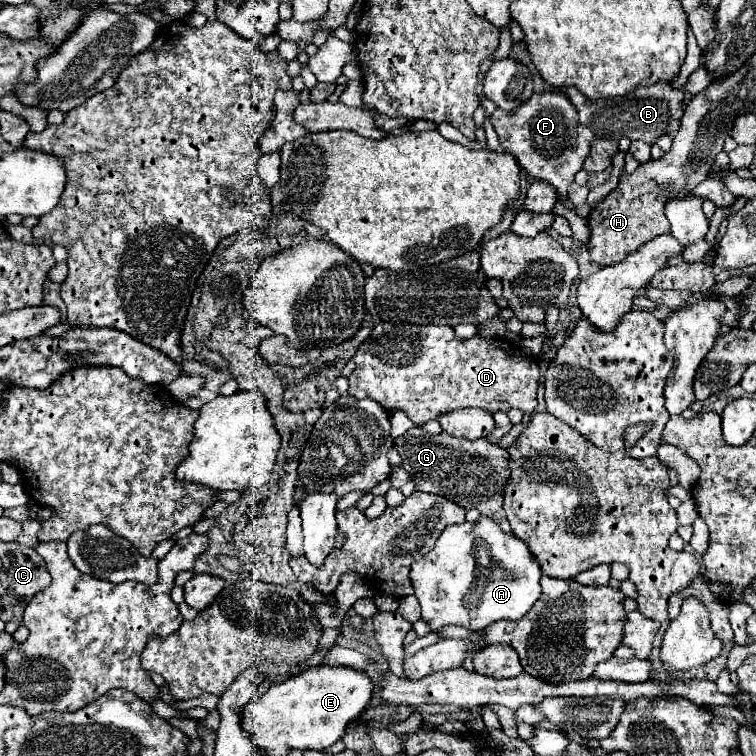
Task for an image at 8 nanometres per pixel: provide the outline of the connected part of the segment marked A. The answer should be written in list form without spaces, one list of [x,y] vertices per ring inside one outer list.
[[[481,516],[477,522],[447,526],[443,534],[437,538],[435,548],[411,566],[411,584],[421,604],[421,616],[433,632],[449,624],[465,626],[467,630],[483,630],[497,620],[523,618],[523,614],[527,614],[531,606],[539,600],[539,580],[541,566],[529,552],[527,544],[515,538],[513,534],[505,534],[501,526],[489,516]]]

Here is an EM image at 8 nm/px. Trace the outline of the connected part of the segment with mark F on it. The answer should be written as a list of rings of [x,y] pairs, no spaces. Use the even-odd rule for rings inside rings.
[[[559,92],[533,94],[523,106],[511,112],[503,112],[497,108],[491,114],[491,124],[505,152],[517,156],[521,168],[529,176],[553,184],[561,194],[563,206],[567,206],[567,210],[575,210],[575,204],[567,196],[567,188],[569,184],[573,184],[575,174],[583,168],[593,134],[591,130],[579,126],[571,100],[567,100],[567,96]]]

